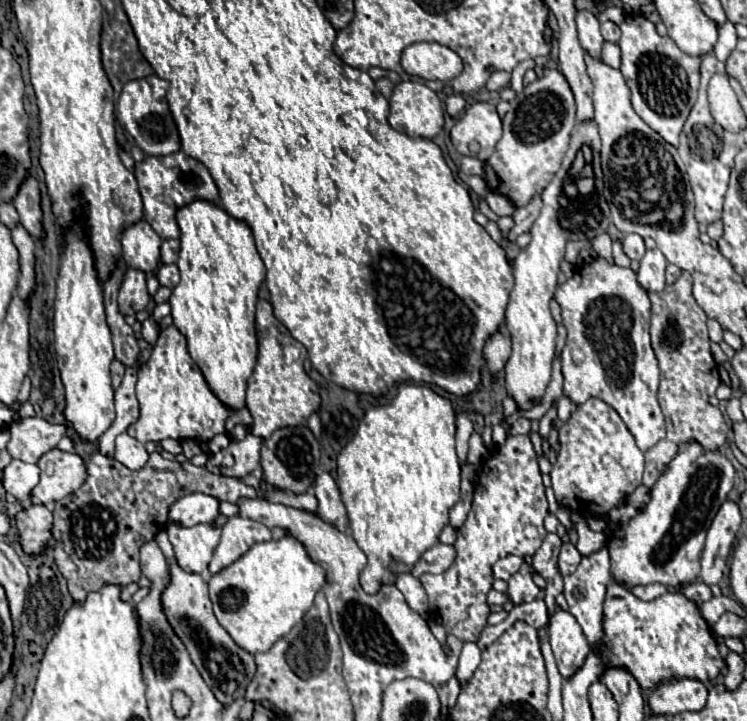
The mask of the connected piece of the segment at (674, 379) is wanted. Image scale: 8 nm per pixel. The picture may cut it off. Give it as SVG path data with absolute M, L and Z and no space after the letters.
M682 272L682 276L666 286L662 292L648 292L652 302L652 320L650 320L650 336L652 348L658 356L660 364L660 388L658 388L658 402L662 406L668 434L650 448L646 456L644 480L646 488L654 486L654 480L662 474L662 468L674 458L680 442L698 440L704 448L718 450L726 442L728 426L724 422L722 412L708 402L708 398L716 392L720 384L718 368L710 352L708 328L706 328L706 314L696 304L692 296L692 276Z

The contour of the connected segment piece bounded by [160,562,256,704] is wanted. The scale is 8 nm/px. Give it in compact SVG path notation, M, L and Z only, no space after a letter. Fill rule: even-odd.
M170 562L168 568L170 568L170 582L160 598L166 620L176 632L176 636L184 642L194 666L198 668L198 672L202 674L204 682L210 686L214 696L222 704L230 704L232 700L246 694L246 688L256 672L254 656L242 650L216 620L208 596L208 582L202 578L202 574L186 572L176 562Z

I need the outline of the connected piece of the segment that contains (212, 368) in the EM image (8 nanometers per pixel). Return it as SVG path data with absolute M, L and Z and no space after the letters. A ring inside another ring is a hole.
M194 200L176 210L176 222L180 226L180 252L178 252L178 268L180 282L174 286L170 296L170 308L174 326L184 334L188 342L188 352L192 360L202 370L212 392L232 410L244 406L246 380L250 378L256 364L256 326L254 326L254 310L258 300L258 288L264 280L266 268L254 246L252 230L246 222L232 218L220 206L208 200Z

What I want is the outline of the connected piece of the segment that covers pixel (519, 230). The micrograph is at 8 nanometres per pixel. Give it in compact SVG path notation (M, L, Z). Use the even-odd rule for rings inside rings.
M536 196L526 208L516 208L516 212L512 214L512 218L514 218L514 228L512 228L512 230L508 232L508 236L506 236L510 242L514 242L516 236L520 236L520 234L524 234L524 232L530 230L532 222L538 218L540 206L542 206L542 200L540 200L540 196Z

